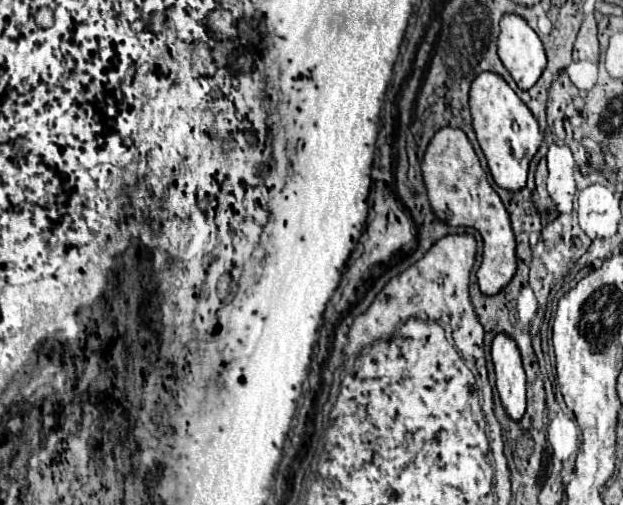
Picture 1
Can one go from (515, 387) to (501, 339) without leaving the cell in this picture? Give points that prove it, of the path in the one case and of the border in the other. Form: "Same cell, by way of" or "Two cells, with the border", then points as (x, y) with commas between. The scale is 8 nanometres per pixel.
Same cell, by way of (515, 382), (498, 353)

